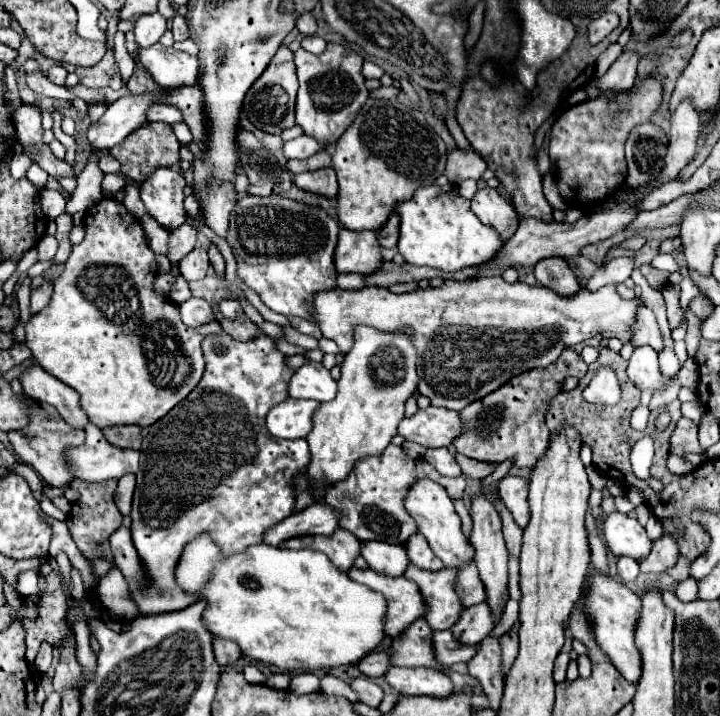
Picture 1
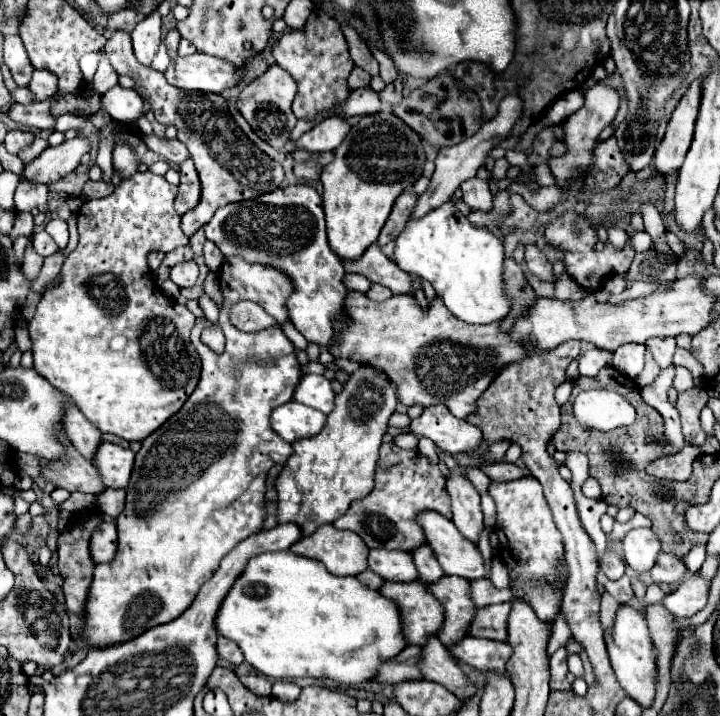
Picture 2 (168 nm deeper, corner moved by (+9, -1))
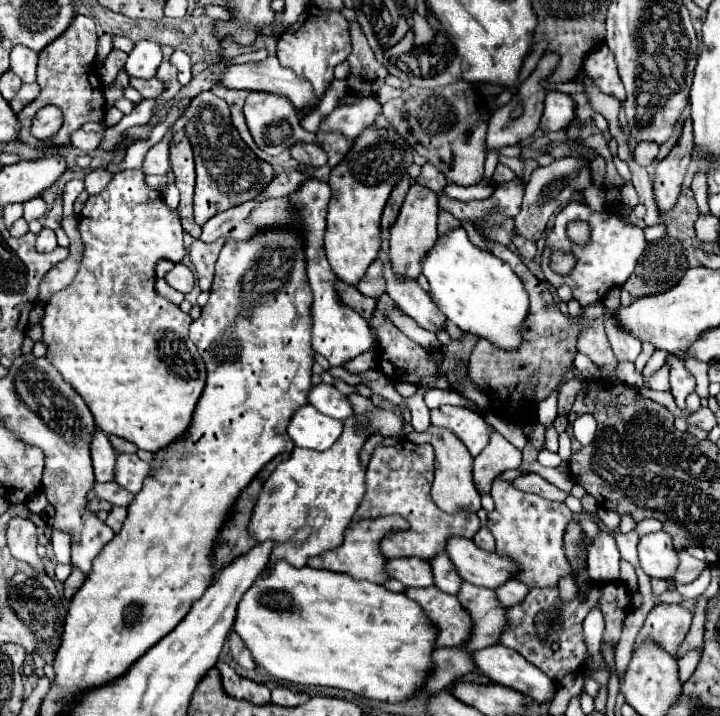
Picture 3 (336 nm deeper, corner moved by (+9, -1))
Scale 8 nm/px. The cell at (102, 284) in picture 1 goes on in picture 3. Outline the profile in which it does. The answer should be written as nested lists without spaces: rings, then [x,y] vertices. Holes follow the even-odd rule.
[[[124,170],[114,174],[104,192],[88,198],[80,212],[78,228],[84,242],[80,270],[68,288],[50,298],[40,322],[42,342],[48,348],[46,360],[82,396],[104,434],[126,438],[148,452],[160,450],[190,426],[194,406],[206,382],[204,360],[188,338],[190,314],[162,298],[154,288],[156,262],[160,258],[182,260],[186,254],[180,214],[164,202],[158,190],[146,184],[140,170]]]

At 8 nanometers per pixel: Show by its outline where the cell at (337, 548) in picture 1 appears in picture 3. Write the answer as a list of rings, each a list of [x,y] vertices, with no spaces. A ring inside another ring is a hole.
[[[382,516],[382,518],[376,518],[376,520],[364,520],[362,524],[350,526],[344,532],[344,542],[338,548],[310,558],[308,564],[312,568],[326,568],[326,570],[332,570],[332,572],[342,572],[342,574],[348,574],[356,580],[368,580],[368,582],[374,582],[374,584],[382,584],[382,582],[388,580],[388,574],[384,572],[386,558],[382,556],[378,544],[380,544],[380,540],[386,532],[400,530],[400,528],[408,528],[408,526],[398,516]]]

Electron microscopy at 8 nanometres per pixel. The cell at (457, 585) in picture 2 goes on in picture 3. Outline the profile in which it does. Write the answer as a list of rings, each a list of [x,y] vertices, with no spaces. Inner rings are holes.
[[[462,582],[460,592],[456,594],[458,602],[466,606],[466,612],[472,620],[472,630],[466,642],[460,648],[478,650],[498,642],[498,634],[506,624],[506,610],[498,604],[494,590],[486,590],[474,586],[470,582]]]

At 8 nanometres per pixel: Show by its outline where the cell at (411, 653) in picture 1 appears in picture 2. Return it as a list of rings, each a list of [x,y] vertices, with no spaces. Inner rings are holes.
[[[434,636],[428,638],[428,644],[424,646],[424,656],[418,662],[418,668],[422,670],[426,680],[434,680],[442,684],[462,700],[476,696],[476,686],[460,670],[456,658],[452,658],[448,648]]]

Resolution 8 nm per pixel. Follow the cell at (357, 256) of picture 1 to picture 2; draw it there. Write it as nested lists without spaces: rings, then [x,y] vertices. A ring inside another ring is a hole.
[[[372,244],[360,260],[344,262],[344,268],[346,272],[362,274],[370,282],[390,288],[394,294],[410,294],[410,296],[416,294],[412,286],[412,278],[404,270],[400,270],[394,260],[386,258],[378,244]]]

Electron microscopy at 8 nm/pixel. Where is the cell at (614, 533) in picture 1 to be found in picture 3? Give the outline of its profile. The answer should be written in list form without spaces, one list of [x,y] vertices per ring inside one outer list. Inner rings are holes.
[[[652,532],[640,536],[638,560],[642,570],[650,578],[670,580],[678,566],[678,556],[672,546],[672,538],[666,532]]]

